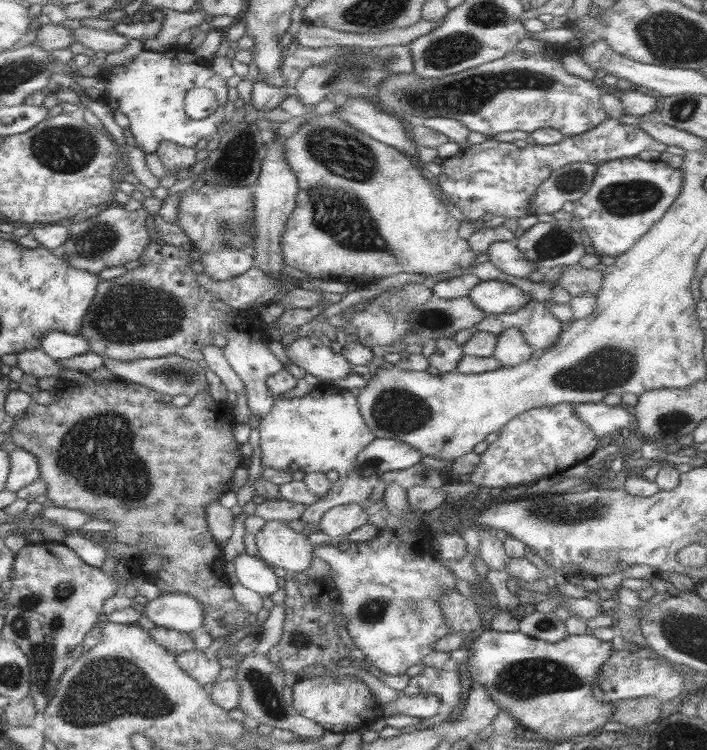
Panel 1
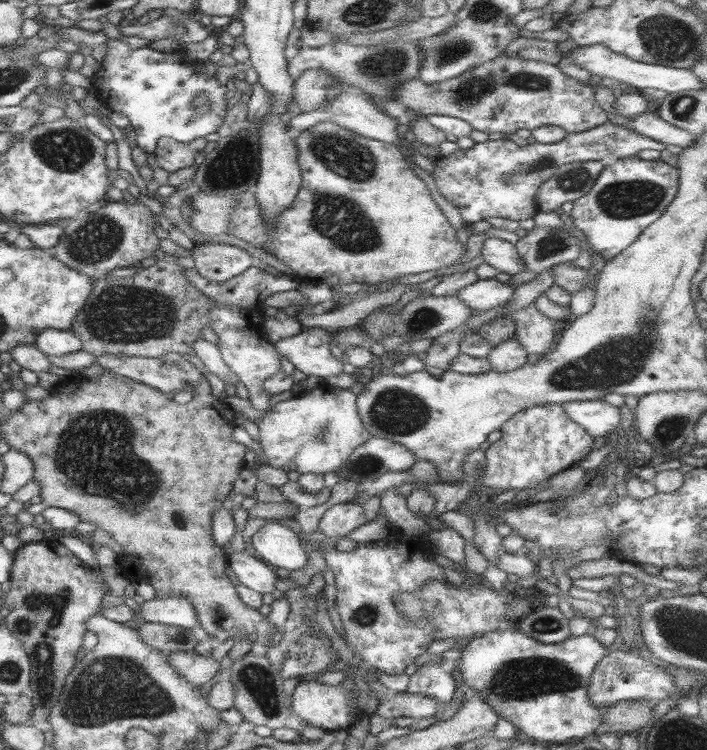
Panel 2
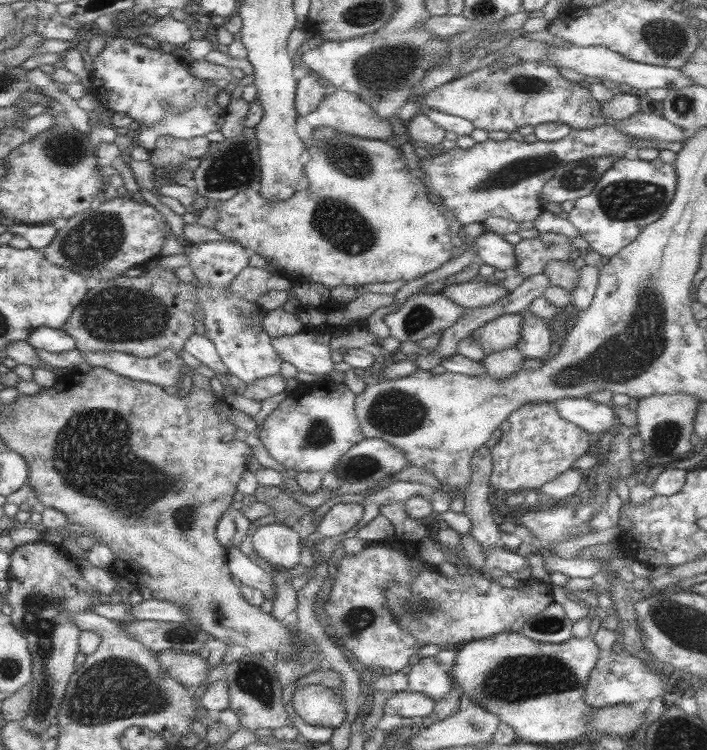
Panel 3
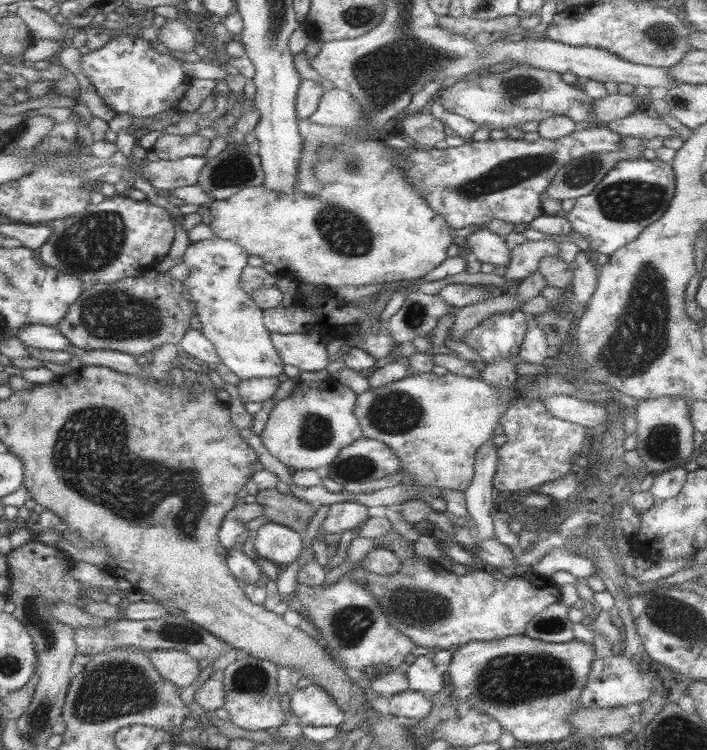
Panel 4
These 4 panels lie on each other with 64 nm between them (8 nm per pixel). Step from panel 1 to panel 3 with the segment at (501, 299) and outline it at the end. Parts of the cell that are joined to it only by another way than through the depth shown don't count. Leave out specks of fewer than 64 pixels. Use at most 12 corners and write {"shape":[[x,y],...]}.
{"shape":[[491,282],[449,284],[441,294],[463,310],[489,306],[509,292]]}

